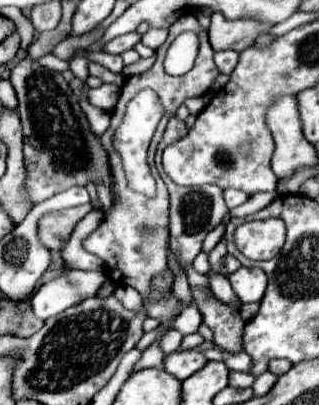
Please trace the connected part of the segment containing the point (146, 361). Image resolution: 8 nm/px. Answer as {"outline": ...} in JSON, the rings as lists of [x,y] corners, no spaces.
{"outline":[[[167,330],[161,332],[161,334],[157,336],[157,340],[143,352],[141,360],[134,366],[134,371],[155,368],[155,366],[161,366],[163,364],[163,350],[159,348],[159,340],[161,340],[161,336],[165,336],[165,334],[167,334]]]}

